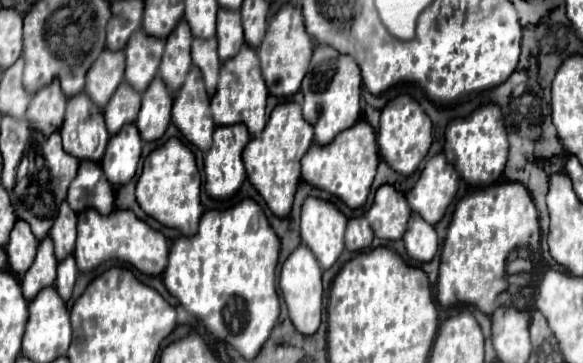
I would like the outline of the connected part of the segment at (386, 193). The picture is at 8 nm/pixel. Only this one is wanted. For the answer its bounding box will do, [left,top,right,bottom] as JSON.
[366,184,412,240]

